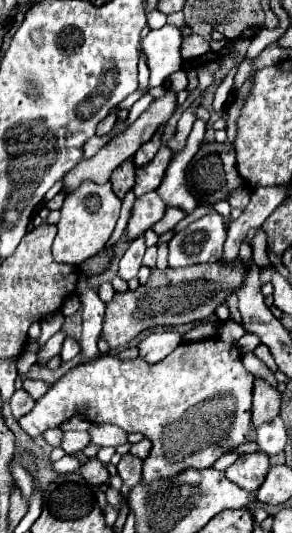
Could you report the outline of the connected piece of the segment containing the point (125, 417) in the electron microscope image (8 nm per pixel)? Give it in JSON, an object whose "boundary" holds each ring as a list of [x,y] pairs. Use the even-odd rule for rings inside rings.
{"boundary":[[[211,337],[210,339],[203,339],[203,341],[195,341],[195,343],[181,343],[175,353],[169,353],[169,357],[165,357],[163,361],[159,363],[147,363],[143,361],[141,357],[135,357],[135,359],[129,359],[129,361],[123,361],[123,359],[117,359],[115,355],[103,355],[103,357],[97,357],[95,361],[89,361],[89,363],[81,363],[77,367],[73,367],[71,371],[67,371],[33,407],[31,413],[27,413],[25,417],[19,419],[19,425],[23,431],[27,431],[31,437],[39,437],[43,435],[45,429],[51,429],[51,427],[59,427],[65,419],[73,417],[75,413],[79,415],[85,415],[91,423],[111,423],[111,425],[117,425],[125,431],[139,431],[141,435],[145,435],[153,447],[151,447],[151,453],[147,455],[147,459],[143,461],[143,483],[151,483],[155,479],[169,479],[169,477],[175,477],[179,475],[181,471],[185,469],[209,469],[213,467],[213,463],[225,455],[227,451],[247,443],[251,439],[251,433],[255,431],[253,423],[251,423],[251,391],[253,391],[253,381],[255,377],[243,367],[241,363],[241,353],[239,353],[239,347],[237,345],[227,345],[227,343],[217,339],[217,337]]]}

